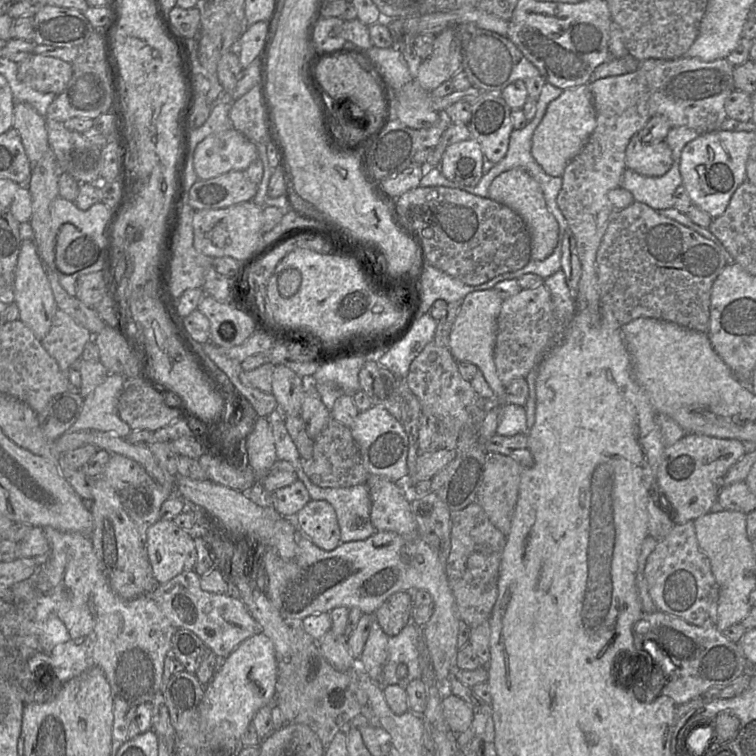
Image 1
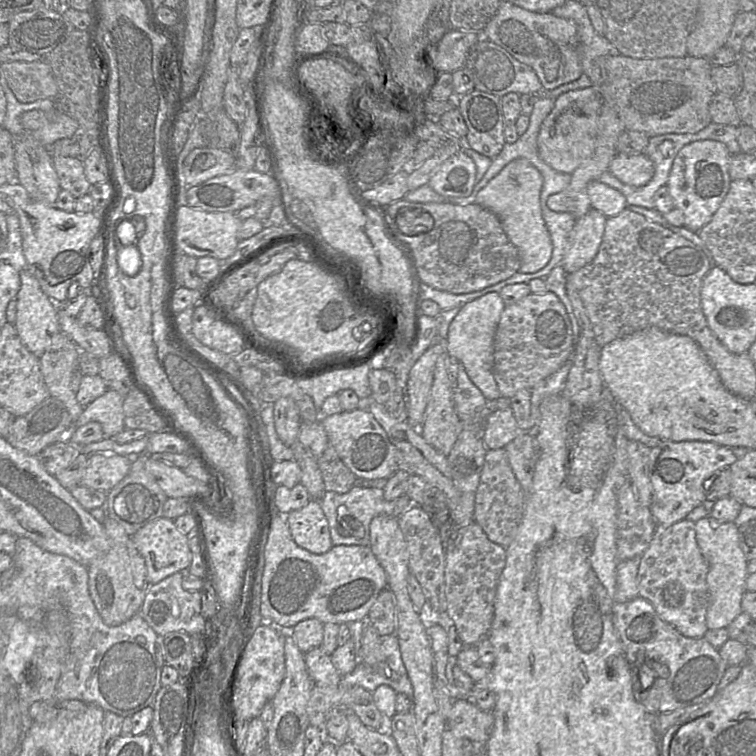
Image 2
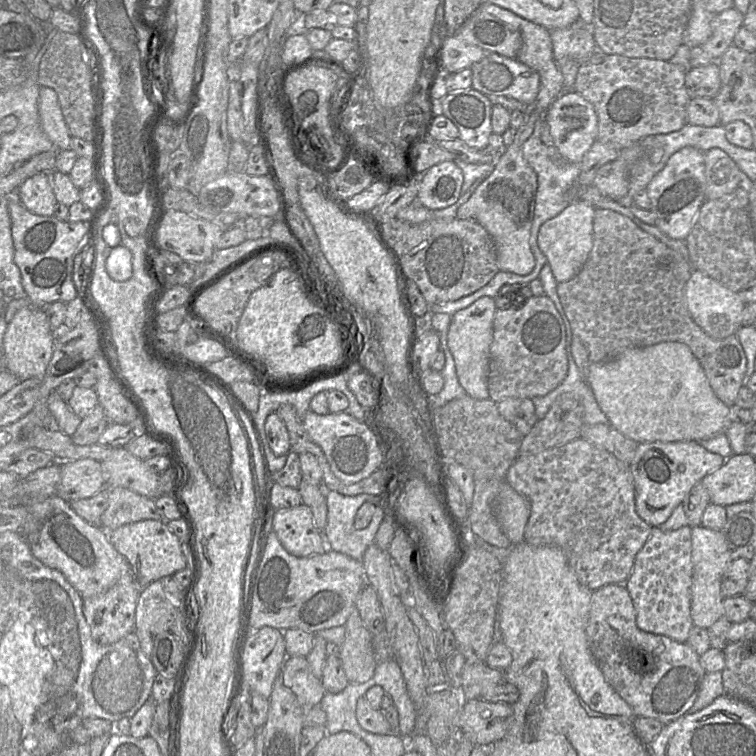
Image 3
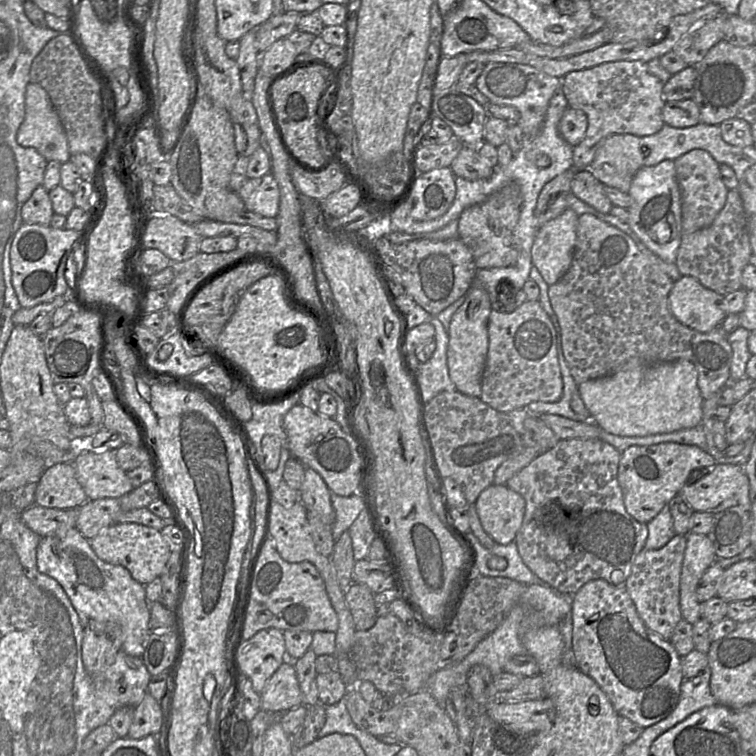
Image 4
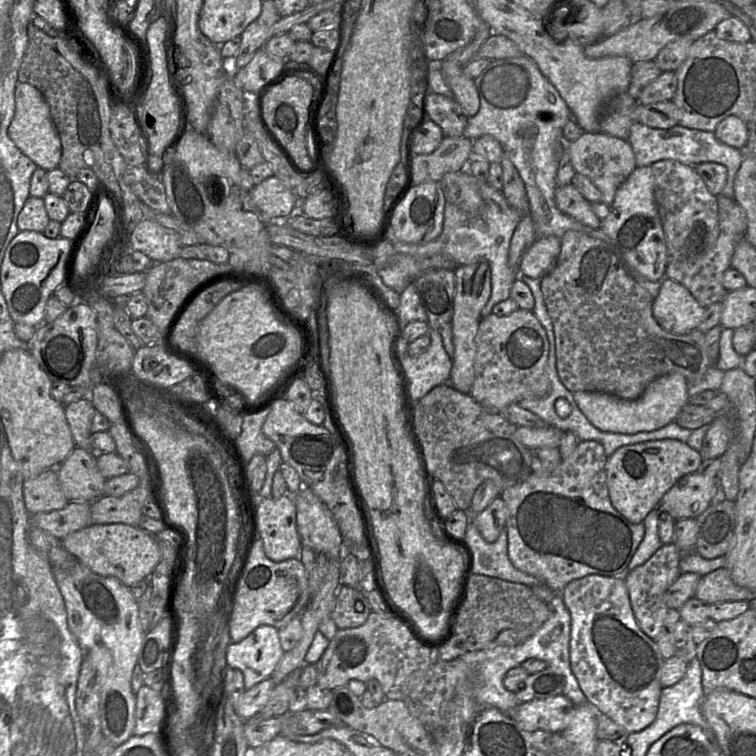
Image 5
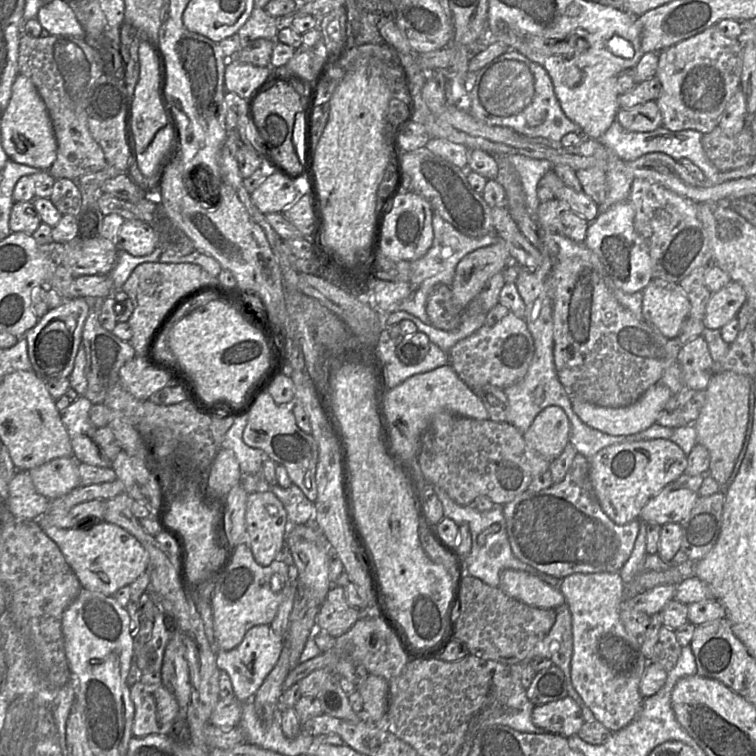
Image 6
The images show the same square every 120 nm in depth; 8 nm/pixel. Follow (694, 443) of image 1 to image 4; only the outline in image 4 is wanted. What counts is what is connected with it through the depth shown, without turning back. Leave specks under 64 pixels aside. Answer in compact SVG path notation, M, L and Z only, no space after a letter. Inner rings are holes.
M662 442L630 446L621 454L618 467L618 482L627 512L638 522L647 524L679 494L694 471L716 464L713 456L695 445Z

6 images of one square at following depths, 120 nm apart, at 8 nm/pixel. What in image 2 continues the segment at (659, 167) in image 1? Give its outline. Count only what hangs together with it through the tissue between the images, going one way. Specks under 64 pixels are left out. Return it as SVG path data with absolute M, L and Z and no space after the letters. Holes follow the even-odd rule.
M618 153L611 161L608 171L623 184L640 187L652 179L654 165L644 153Z

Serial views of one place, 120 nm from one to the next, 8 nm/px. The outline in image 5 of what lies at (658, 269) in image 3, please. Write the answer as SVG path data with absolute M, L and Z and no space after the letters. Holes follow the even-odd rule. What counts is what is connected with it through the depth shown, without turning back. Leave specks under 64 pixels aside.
M569 230L561 243L556 264L541 279L541 289L554 328L558 377L567 390L571 393L604 393L634 401L643 395L652 381L661 376L677 373L685 376L687 383L697 385L707 371L715 367L705 333L694 330L683 335L672 334L663 329L654 318L652 306L661 281L649 281L629 269L611 241Z

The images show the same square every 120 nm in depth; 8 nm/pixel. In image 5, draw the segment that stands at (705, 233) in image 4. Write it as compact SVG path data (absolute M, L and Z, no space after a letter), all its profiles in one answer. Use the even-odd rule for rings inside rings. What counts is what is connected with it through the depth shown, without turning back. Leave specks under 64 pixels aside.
M716 195L718 203L719 235L714 245L693 263L669 261L665 277L668 277L686 287L692 296L703 307L708 307L716 302L722 302L728 291L722 285L723 273L731 267L731 260L735 248L740 240L745 238L746 215L744 210L733 199Z

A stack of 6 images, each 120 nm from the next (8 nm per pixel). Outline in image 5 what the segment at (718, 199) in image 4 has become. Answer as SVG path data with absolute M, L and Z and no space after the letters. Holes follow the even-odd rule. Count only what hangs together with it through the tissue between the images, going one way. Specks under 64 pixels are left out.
M662 160L650 167L669 261L693 263L714 245L719 235L717 197L709 192L692 165L676 160Z

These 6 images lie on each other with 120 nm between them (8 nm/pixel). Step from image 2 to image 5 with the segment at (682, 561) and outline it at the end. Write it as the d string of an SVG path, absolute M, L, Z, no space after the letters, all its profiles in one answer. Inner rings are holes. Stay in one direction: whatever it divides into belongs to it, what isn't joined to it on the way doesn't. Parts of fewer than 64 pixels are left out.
M674 543L662 545L644 564L628 572L624 578L634 617L641 630L651 639L659 635L668 614L664 595L681 574L679 561L682 554Z

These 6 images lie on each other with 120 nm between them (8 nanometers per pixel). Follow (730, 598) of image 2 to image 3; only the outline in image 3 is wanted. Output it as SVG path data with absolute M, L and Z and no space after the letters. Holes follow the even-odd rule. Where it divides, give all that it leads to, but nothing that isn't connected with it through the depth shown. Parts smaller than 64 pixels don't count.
M698 525L692 527L692 584L691 617L695 627L708 629L718 619L724 617L724 597L721 594L721 583L729 563L732 561L730 552L721 531L715 531Z

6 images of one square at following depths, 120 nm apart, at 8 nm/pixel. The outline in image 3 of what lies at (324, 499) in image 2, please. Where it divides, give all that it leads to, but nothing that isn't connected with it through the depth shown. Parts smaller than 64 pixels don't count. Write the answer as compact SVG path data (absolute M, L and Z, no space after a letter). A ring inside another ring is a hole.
M326 490L327 525L323 534L328 550L334 550L362 561L368 547L374 543L375 535L385 517L384 510L378 504L369 524L363 529L356 530L354 527L355 515L360 506L367 501L378 502L379 498L371 494L344 495L334 490Z

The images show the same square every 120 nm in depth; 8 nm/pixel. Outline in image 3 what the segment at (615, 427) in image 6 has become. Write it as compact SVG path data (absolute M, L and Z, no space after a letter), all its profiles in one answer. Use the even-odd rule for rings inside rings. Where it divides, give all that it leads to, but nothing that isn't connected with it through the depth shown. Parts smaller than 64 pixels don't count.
M662 342L649 347L632 348L610 361L593 363L587 380L609 424L638 444L703 441L725 434L732 424L730 407L715 395L700 362L690 348L681 342Z

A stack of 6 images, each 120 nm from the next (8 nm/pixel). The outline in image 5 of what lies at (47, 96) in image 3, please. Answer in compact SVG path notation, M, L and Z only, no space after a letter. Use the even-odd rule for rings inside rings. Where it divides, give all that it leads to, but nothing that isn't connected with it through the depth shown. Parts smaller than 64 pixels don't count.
M19 81L16 84L15 115L8 128L8 135L17 148L39 168L49 171L58 167L62 154L60 137L44 96L31 84Z

